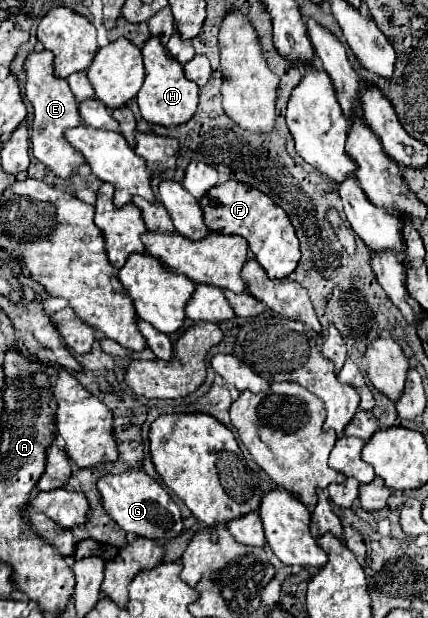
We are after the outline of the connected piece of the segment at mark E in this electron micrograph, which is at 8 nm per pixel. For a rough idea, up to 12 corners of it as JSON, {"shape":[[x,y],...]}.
{"shape":[[30,54],[26,98],[34,106],[32,152],[70,180],[86,158],[64,138],[82,124],[54,54]]}

